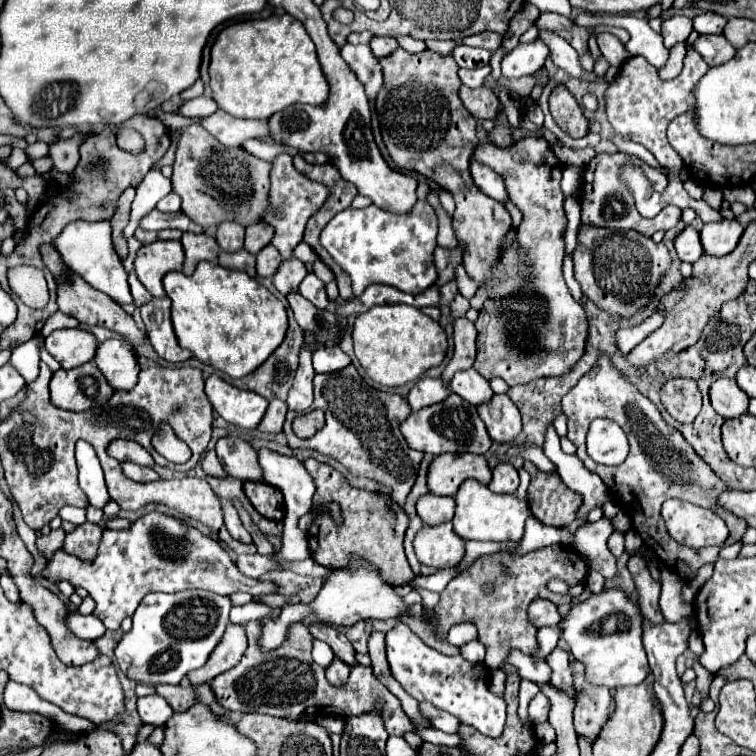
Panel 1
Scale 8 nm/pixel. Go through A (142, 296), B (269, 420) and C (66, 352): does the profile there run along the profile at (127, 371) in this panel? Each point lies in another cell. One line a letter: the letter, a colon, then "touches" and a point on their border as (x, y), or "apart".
A: apart
B: apart
C: touches (95, 351)

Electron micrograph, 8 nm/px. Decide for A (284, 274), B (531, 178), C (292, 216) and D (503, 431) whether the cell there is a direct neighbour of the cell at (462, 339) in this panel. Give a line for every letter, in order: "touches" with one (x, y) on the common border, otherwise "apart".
A: apart
B: touches (475, 344)
C: apart
D: apart

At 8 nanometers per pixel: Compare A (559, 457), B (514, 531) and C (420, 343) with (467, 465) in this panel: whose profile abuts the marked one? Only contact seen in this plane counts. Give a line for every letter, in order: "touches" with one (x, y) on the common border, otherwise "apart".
A: apart
B: touches (469, 478)
C: apart

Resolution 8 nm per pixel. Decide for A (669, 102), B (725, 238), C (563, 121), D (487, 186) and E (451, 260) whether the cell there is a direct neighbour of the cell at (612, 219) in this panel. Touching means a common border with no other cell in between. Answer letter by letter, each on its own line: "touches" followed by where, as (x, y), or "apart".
A: touches (667, 182)
B: apart
C: apart
D: apart
E: apart

